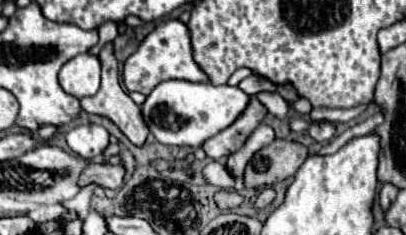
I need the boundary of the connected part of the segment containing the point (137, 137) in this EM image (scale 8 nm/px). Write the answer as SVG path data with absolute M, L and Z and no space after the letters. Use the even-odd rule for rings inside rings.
M113 43L103 45L103 49L99 51L99 61L101 61L101 87L93 97L83 97L81 99L81 109L87 113L97 113L97 115L105 115L107 119L111 119L135 145L143 145L147 139L147 125L141 117L141 109L131 101L129 93L125 93L119 85L119 75L117 75L117 59L113 53Z

